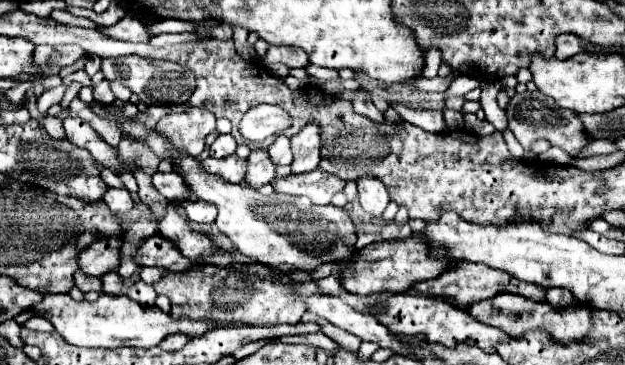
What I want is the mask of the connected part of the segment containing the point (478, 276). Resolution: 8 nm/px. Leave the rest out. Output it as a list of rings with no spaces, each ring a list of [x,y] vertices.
[[[460,261],[458,267],[452,267],[452,269],[444,271],[436,279],[422,281],[422,283],[414,285],[414,289],[418,293],[426,293],[426,295],[432,295],[432,297],[452,299],[456,303],[456,307],[466,307],[468,303],[490,299],[490,297],[494,297],[498,293],[514,293],[514,295],[522,295],[522,297],[528,297],[528,299],[546,301],[546,287],[540,287],[536,283],[524,283],[524,281],[508,275],[506,271],[484,267],[482,263],[468,263],[468,261]]]

